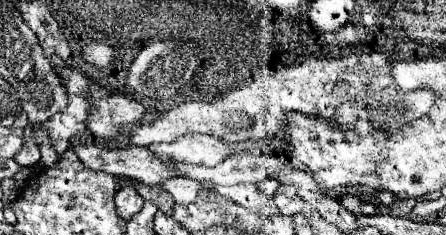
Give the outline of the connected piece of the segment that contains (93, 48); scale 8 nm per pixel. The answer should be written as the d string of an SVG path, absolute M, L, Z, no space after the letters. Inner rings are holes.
M89 40L83 48L83 58L91 62L95 68L109 68L115 60L115 50L109 44L99 44Z

